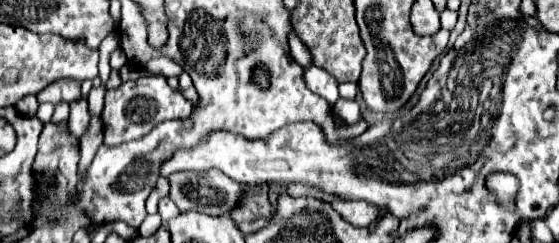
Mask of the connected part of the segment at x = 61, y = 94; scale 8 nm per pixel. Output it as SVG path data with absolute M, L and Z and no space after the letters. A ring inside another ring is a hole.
M61 78L37 94L37 100L39 103L49 102L54 105L60 102L73 102L73 100L79 100L81 96L81 82L73 82L69 78Z

